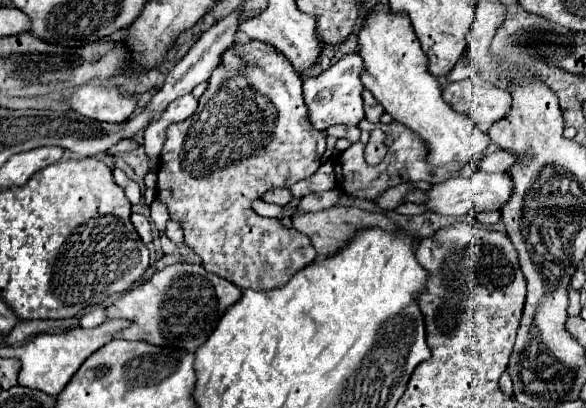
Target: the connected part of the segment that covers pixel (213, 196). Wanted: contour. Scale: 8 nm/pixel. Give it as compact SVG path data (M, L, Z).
M250 40L248 44L232 44L220 58L220 66L216 66L216 72L212 72L212 78L208 78L208 88L206 92L200 96L198 100L198 108L196 112L186 118L184 122L172 124L166 130L166 144L162 148L160 154L160 166L158 166L158 198L168 206L168 212L172 218L178 218L182 222L182 230L184 230L184 240L186 244L202 258L202 266L212 272L218 274L230 282L234 282L234 286L246 290L272 290L272 286L284 286L284 282L288 282L288 278L292 278L292 274L296 270L302 270L302 266L308 266L316 260L316 250L312 246L312 242L308 242L308 236L296 232L294 228L284 228L280 224L278 218L262 218L252 210L252 200L260 198L264 192L272 190L272 188L282 188L282 186L292 186L304 178L310 178L318 166L320 166L320 158L324 154L326 148L326 140L324 134L318 132L316 128L312 128L310 120L308 120L308 108L304 104L304 96L302 96L302 80L298 76L298 72L294 70L294 66L288 62L288 58L284 54L280 54L280 50L272 48L268 42L260 42L260 40Z

